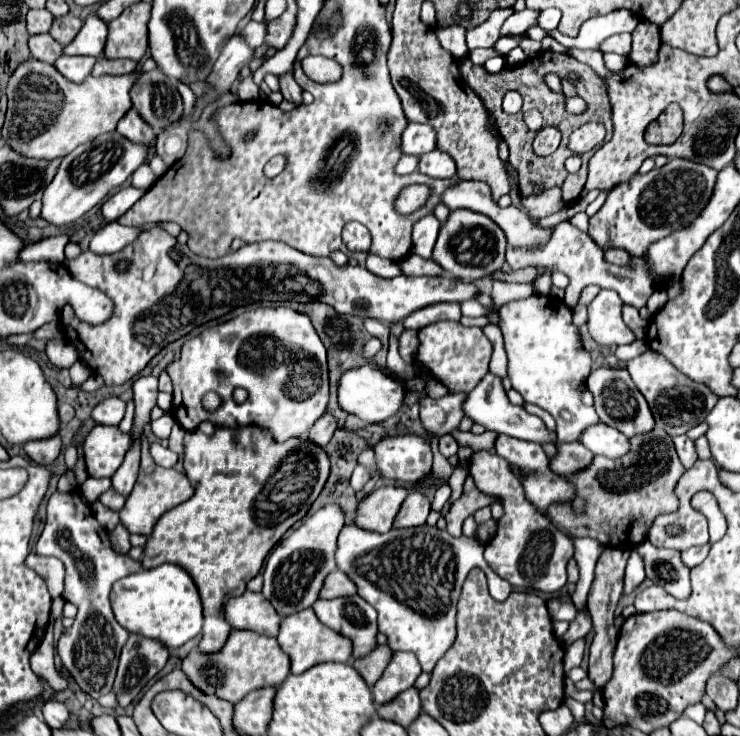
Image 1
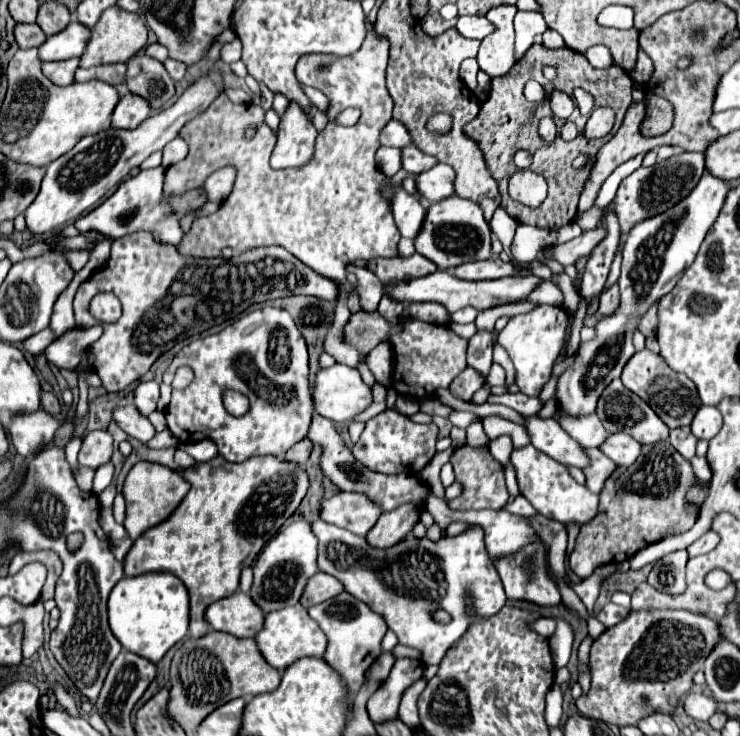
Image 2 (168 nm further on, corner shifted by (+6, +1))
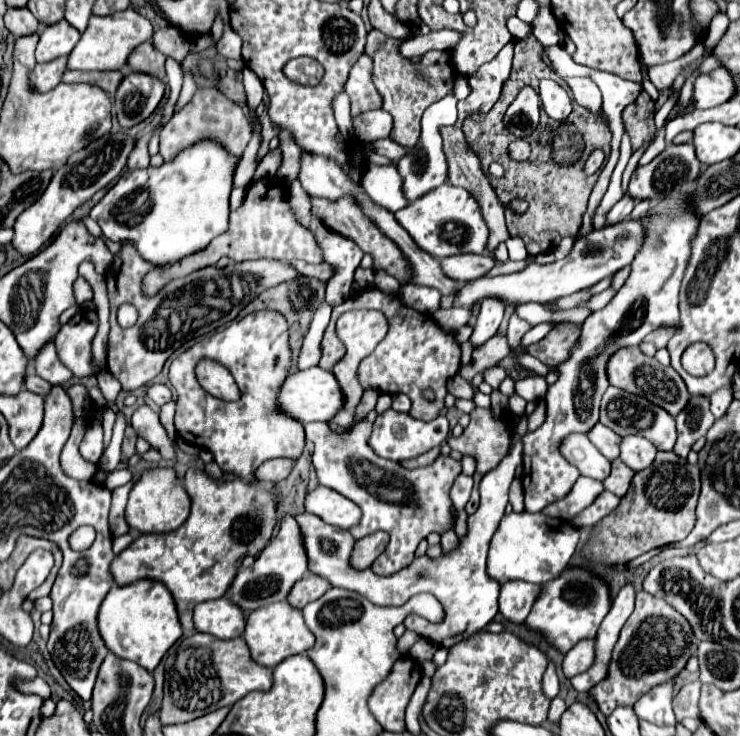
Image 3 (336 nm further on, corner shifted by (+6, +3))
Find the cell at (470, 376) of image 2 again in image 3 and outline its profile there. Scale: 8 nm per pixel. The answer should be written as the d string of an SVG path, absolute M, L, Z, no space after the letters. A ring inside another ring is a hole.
M496 333L494 337L490 337L490 341L486 341L486 343L482 343L480 347L474 349L474 353L472 353L472 363L470 363L468 367L462 367L462 369L460 369L460 375L468 381L468 379L472 379L476 373L498 365L508 353L510 353L510 347L506 345L506 335Z

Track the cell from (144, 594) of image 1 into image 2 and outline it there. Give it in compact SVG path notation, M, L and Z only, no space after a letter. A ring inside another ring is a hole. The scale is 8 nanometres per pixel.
M166 571L142 573L138 577L122 577L108 599L110 629L128 651L158 663L164 653L176 645L190 623L190 595L184 583Z

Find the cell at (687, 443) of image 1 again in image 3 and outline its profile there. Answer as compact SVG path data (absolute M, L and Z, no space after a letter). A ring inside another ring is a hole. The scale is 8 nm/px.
M690 395L686 409L682 409L682 413L678 413L676 417L678 441L674 445L674 453L686 457L694 441L704 437L706 431L712 427L712 423L714 423L714 415L710 413L710 399Z

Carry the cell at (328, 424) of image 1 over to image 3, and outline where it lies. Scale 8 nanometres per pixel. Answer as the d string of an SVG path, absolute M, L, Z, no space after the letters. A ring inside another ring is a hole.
M270 459L254 471L254 477L258 477L258 481L278 483L290 475L292 467L294 467L294 461L290 459Z

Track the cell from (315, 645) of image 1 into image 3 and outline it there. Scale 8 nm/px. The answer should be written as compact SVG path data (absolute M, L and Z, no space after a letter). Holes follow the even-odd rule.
M286 601L268 605L268 607L262 607L250 613L246 617L246 629L242 637L250 649L252 659L264 667L276 667L286 657L296 655L296 653L306 653L314 645L314 635L306 627L302 619L302 611L286 605Z

